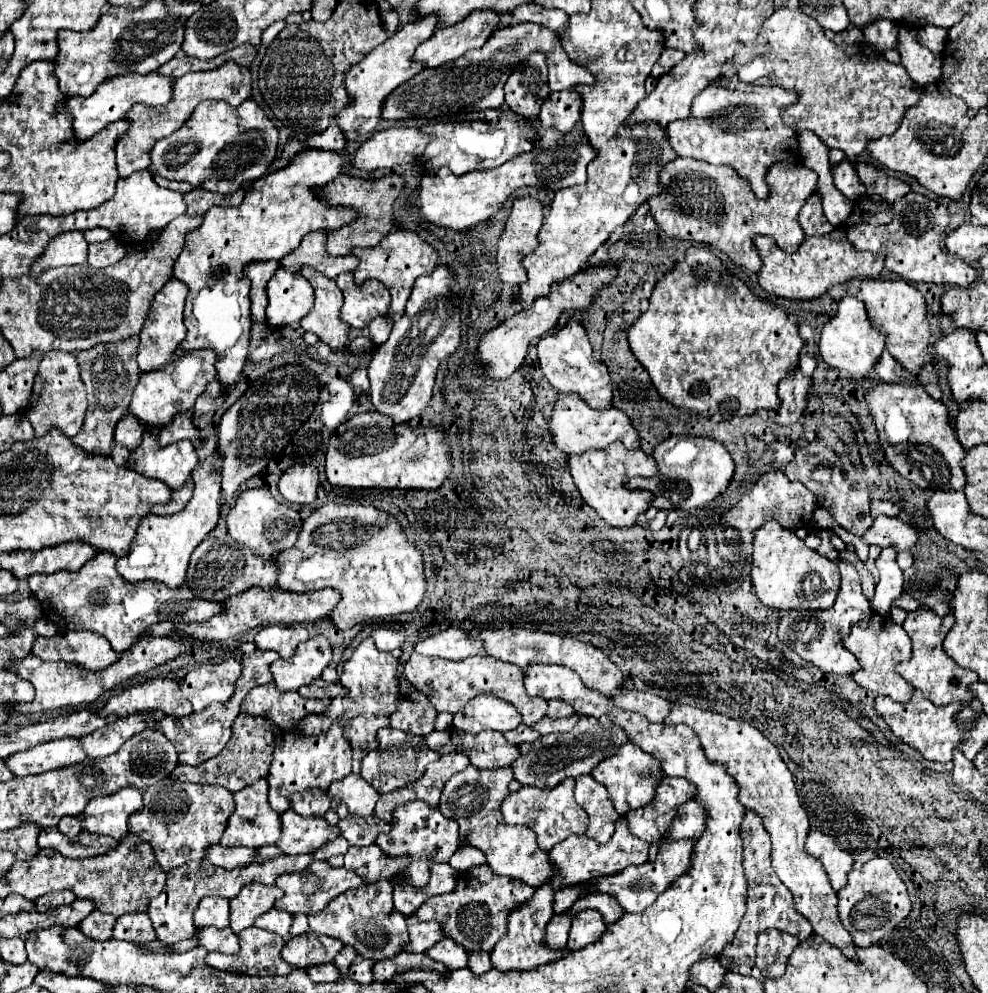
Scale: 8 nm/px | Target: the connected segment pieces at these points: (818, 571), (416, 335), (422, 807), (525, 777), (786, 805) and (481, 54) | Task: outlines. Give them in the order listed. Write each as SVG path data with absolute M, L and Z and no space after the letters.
M771 520L755 530L751 580L759 600L775 610L825 610L831 608L839 592L837 564L811 550L793 532Z
M445 264L417 278L405 314L395 320L389 340L377 346L373 354L369 364L371 402L377 412L391 416L395 424L409 422L423 412L433 394L439 362L453 356L461 344L461 296L453 294L455 282L457 276Z
M419 800L397 806L395 818L391 818L391 832L379 834L375 844L379 844L379 848L389 856L409 856L411 858L407 868L393 878L391 883L395 884L399 877L405 877L407 884L411 884L415 888L427 886L429 874L431 874L431 864L449 862L451 854L455 854L461 848L459 834L457 834L457 822L451 818L445 818L439 812L439 808L427 806L427 802L419 802Z
M583 716L575 728L567 734L557 734L557 738L539 738L535 742L521 742L519 750L523 752L521 758L517 758L511 768L515 774L515 780L521 782L523 786L537 786L537 788L553 788L561 780L573 776L583 776L591 774L591 770L603 760L615 754L619 746L627 744L629 738L621 726L613 724L607 716L593 718L593 716Z
M673 706L665 724L687 724L695 730L705 756L711 762L719 762L727 766L727 772L735 778L739 786L739 802L761 814L765 820L765 830L771 836L771 866L779 880L791 890L795 910L803 914L817 936L827 940L831 946L837 946L847 958L855 958L855 946L851 934L843 928L837 916L837 894L829 884L827 872L823 864L805 852L805 838L809 834L809 816L803 804L799 802L799 794L793 782L793 774L785 766L777 748L771 740L767 740L755 726L749 722L733 720L723 714L699 710L693 706Z
M521 22L505 28L497 28L491 38L485 42L481 50L469 50L463 58L455 62L447 62L443 68L423 70L405 86L397 86L383 102L383 116L385 120L407 120L407 118L437 118L437 116L461 116L467 112L479 112L489 108L499 108L503 104L503 86L507 76L515 70L515 66L531 56L535 50L541 50L549 58L549 86L551 92L567 90L579 82L595 82L589 70L573 64L555 32L549 32L541 24Z

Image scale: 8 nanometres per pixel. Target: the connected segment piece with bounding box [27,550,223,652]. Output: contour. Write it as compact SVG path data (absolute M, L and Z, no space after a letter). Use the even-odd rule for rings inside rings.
M103 550L77 572L61 570L53 574L31 574L27 582L33 582L33 596L41 602L43 614L59 628L85 628L99 632L117 652L129 650L141 638L141 634L145 634L153 624L159 624L163 620L179 618L179 622L183 624L203 622L223 610L223 604L201 600L187 586L167 588L163 584L145 580L131 588L131 584L117 574L115 562L117 556Z

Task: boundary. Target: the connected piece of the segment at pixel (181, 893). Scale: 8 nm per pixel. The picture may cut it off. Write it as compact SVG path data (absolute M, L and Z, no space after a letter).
M299 854L299 856L281 856L275 860L269 860L265 864L249 864L245 868L235 868L235 870L223 870L219 866L211 866L211 862L201 860L201 862L187 862L175 870L167 872L167 882L163 888L163 894L151 900L149 906L149 916L153 922L153 928L157 932L157 938L163 944L175 944L179 940L185 940L193 934L195 924L193 924L193 912L199 904L201 898L205 896L223 896L223 898L235 898L239 890L249 884L249 882L261 882L261 884L275 884L275 878L285 874L285 872L301 872L305 870L313 858L309 854Z

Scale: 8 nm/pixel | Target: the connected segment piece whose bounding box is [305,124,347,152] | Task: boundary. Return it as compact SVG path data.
M331 124L321 134L307 134L305 144L315 146L315 148L331 148L335 152L345 152L345 148L347 148L347 142L343 142L343 132L335 124Z

